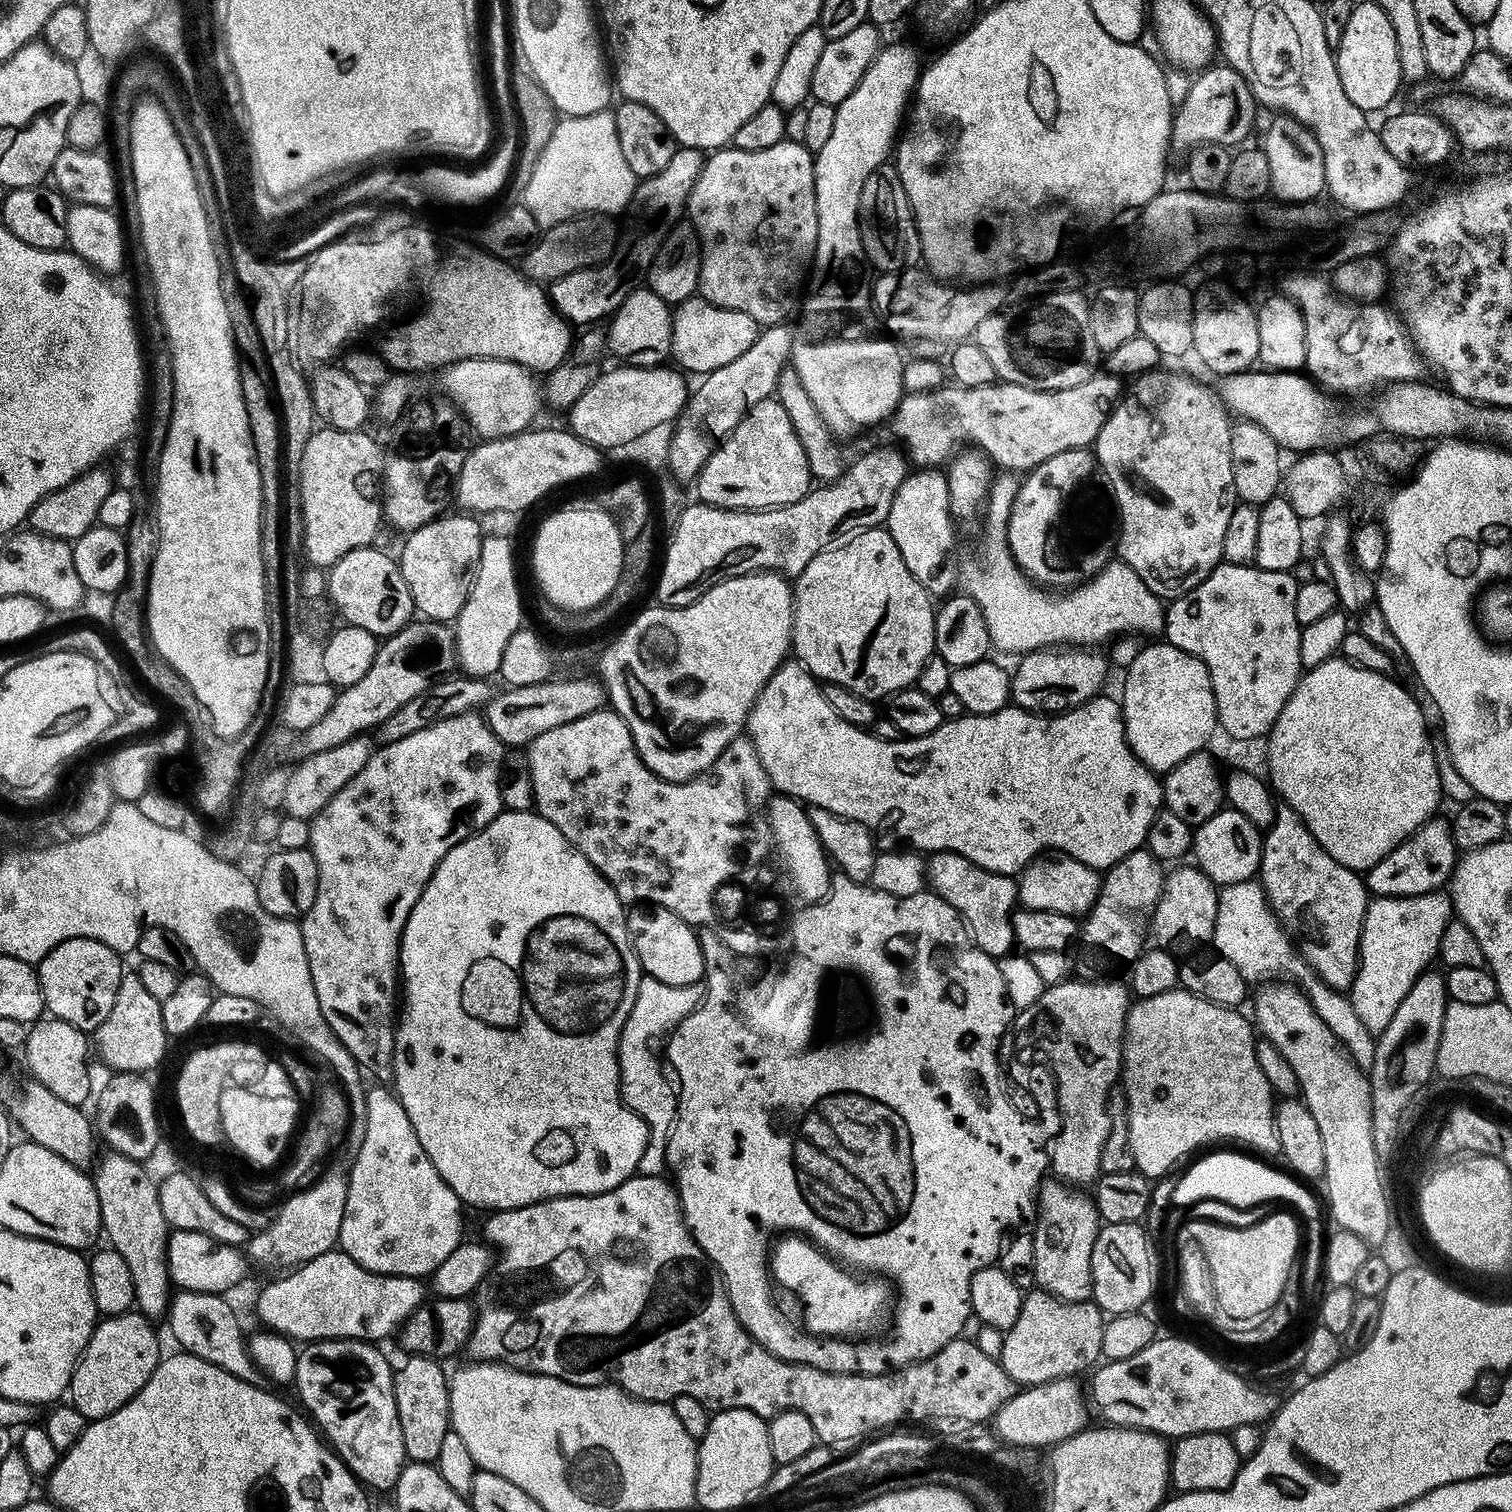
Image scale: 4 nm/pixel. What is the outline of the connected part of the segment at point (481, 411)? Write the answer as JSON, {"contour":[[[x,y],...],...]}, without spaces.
{"contour":[[[469,356],[466,360],[456,360],[447,365],[440,376],[443,395],[460,409],[460,415],[467,420],[469,429],[475,431],[484,440],[498,440],[502,436],[515,436],[525,431],[533,423],[540,404],[542,408],[542,388],[532,369],[523,368],[509,360],[487,360],[477,356]]]}

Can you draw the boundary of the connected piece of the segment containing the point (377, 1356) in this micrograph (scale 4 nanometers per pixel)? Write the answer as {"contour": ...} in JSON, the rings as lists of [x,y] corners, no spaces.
{"contour":[[[317,1340],[305,1343],[296,1353],[294,1389],[300,1395],[305,1408],[303,1411],[310,1417],[311,1423],[319,1429],[323,1439],[361,1485],[373,1493],[391,1493],[402,1474],[406,1457],[402,1442],[402,1422],[398,1422],[398,1406],[394,1394],[394,1368],[388,1365],[387,1358],[376,1348],[379,1347],[367,1340]]]}

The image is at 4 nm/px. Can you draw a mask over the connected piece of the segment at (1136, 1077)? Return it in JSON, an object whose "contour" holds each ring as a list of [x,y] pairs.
{"contour":[[[1179,986],[1154,994],[1154,998],[1137,999],[1129,1007],[1124,1023],[1122,1096],[1128,1113],[1128,1146],[1135,1171],[1140,1175],[1149,1178],[1164,1175],[1173,1166],[1174,1156],[1211,1138],[1228,1136],[1245,1144],[1240,1145],[1245,1149],[1253,1148],[1248,1150],[1256,1154],[1279,1153],[1274,1093],[1270,1082],[1266,1082],[1266,1074],[1262,1074],[1262,1066],[1258,1066],[1257,1033],[1249,1017],[1242,1013],[1218,1006]]]}

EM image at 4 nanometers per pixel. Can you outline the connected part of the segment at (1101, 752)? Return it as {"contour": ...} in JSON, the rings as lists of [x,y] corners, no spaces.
{"contour":[[[788,658],[766,681],[764,689],[758,694],[748,715],[746,735],[756,747],[760,761],[767,768],[773,785],[784,791],[781,793],[791,794],[795,799],[817,808],[825,808],[827,812],[832,812],[836,816],[845,816],[847,820],[857,820],[878,834],[880,832],[890,834],[900,840],[909,840],[913,844],[909,845],[921,853],[953,852],[976,863],[978,867],[1003,876],[1015,877],[1023,872],[1033,860],[1049,850],[1072,856],[1078,862],[1097,870],[1113,868],[1119,860],[1126,858],[1137,848],[1145,847],[1150,826],[1158,813],[1162,811],[1164,804],[1161,777],[1152,769],[1147,768],[1132,752],[1132,747],[1128,744],[1128,735],[1124,729],[1124,710],[1121,701],[1119,699],[1111,700],[1107,694],[1095,696],[1085,704],[1053,716],[1028,712],[1024,708],[1015,706],[1003,708],[994,714],[982,714],[981,716],[965,714],[957,720],[940,724],[938,730],[925,736],[901,738],[898,742],[886,742],[871,731],[856,728],[850,722],[838,718],[838,714],[834,714],[834,706],[830,706],[830,702],[826,702],[816,677],[803,664]]]}

